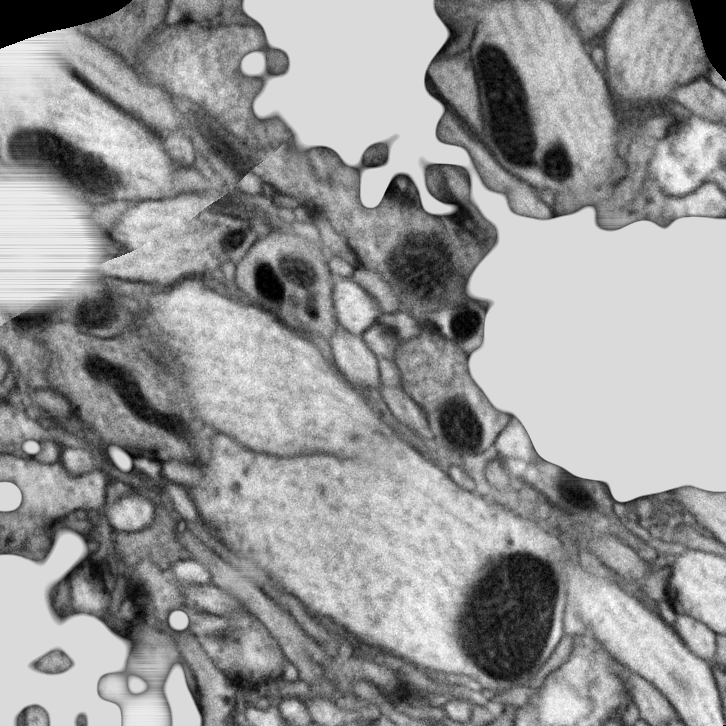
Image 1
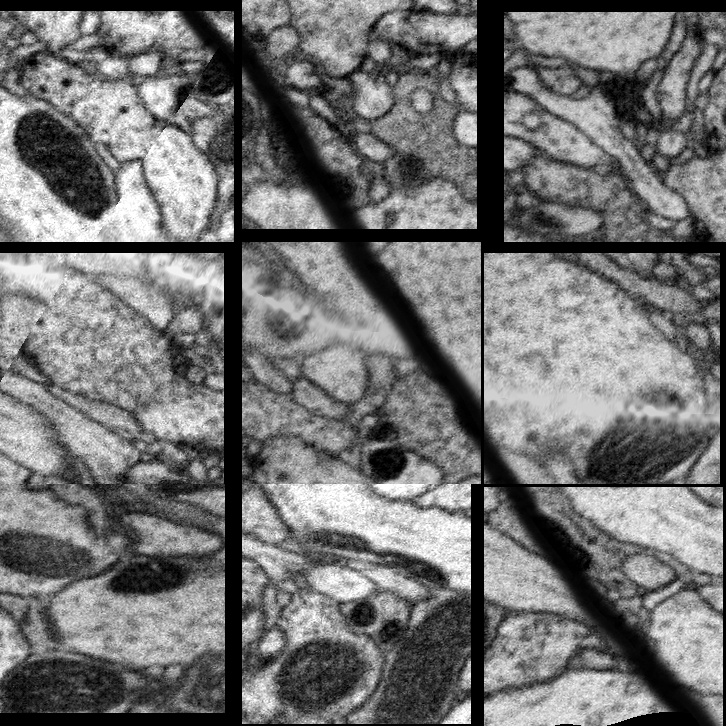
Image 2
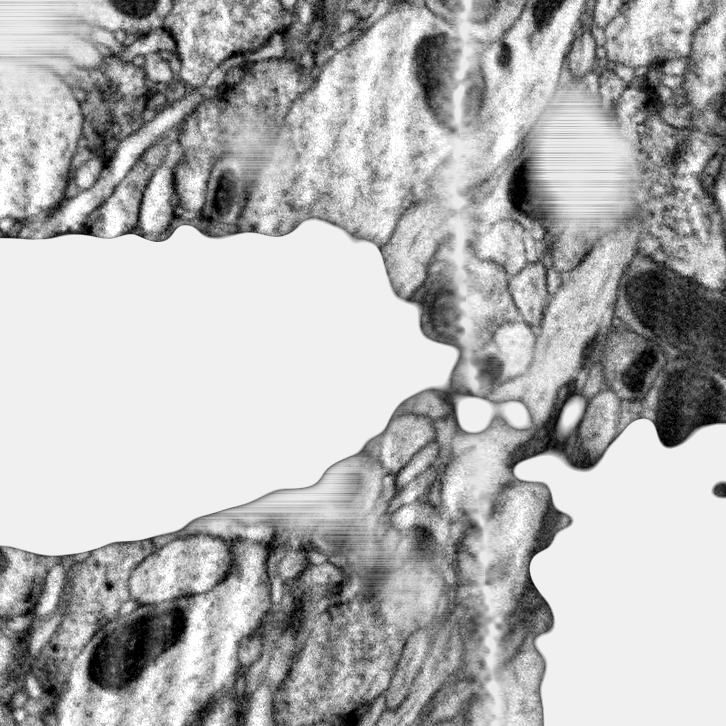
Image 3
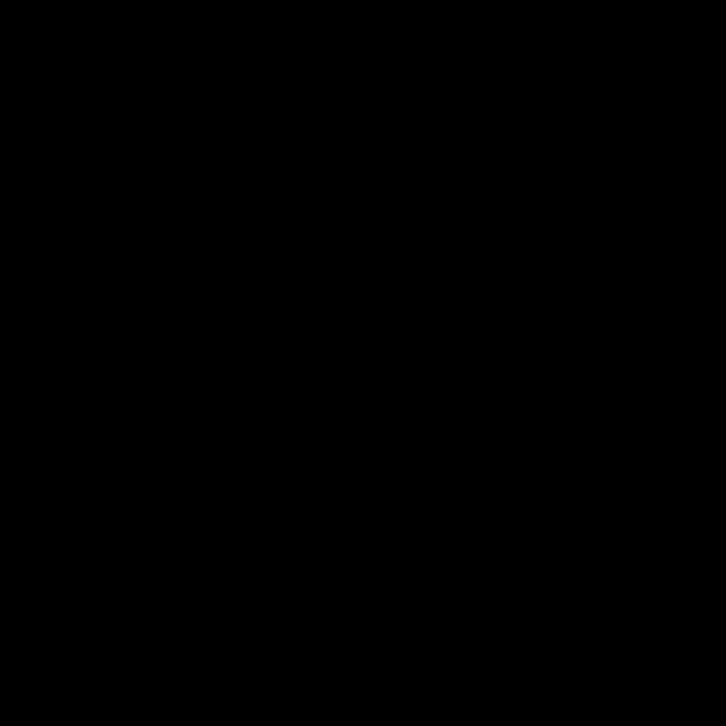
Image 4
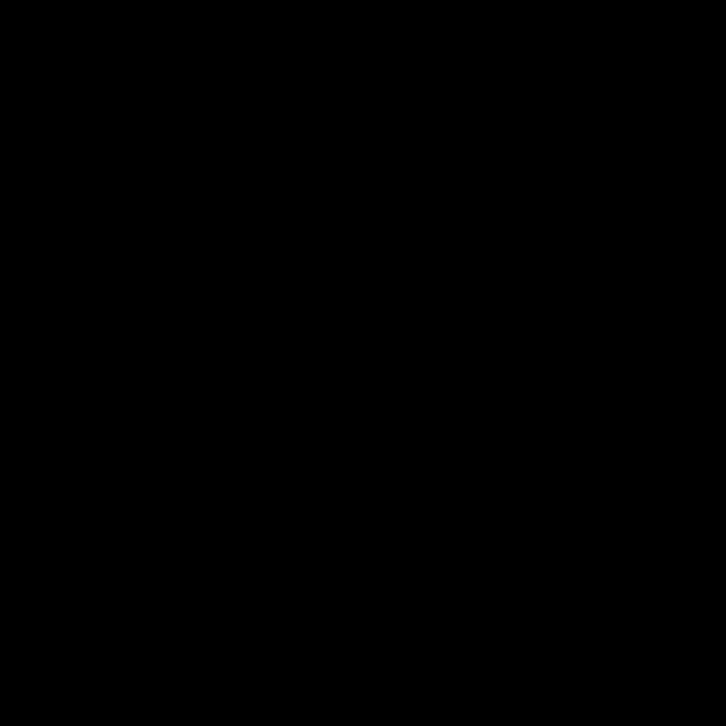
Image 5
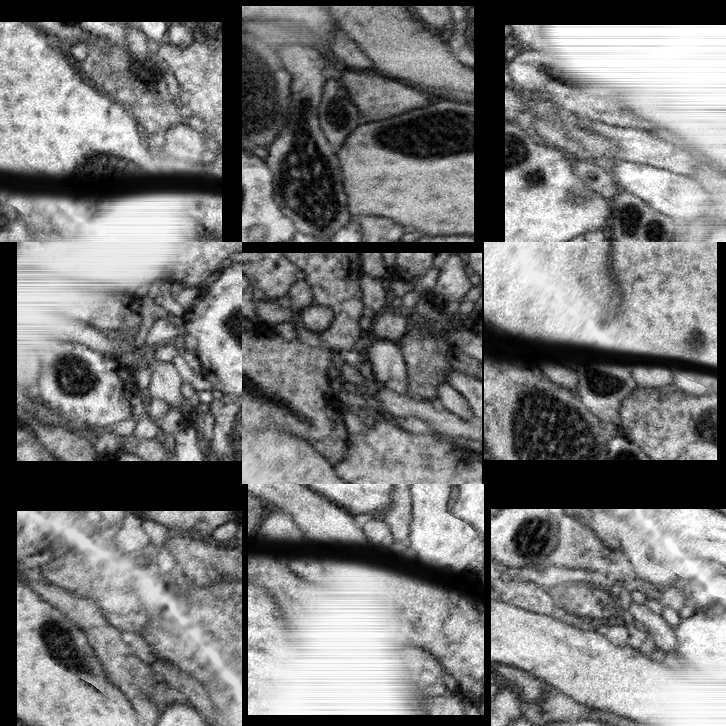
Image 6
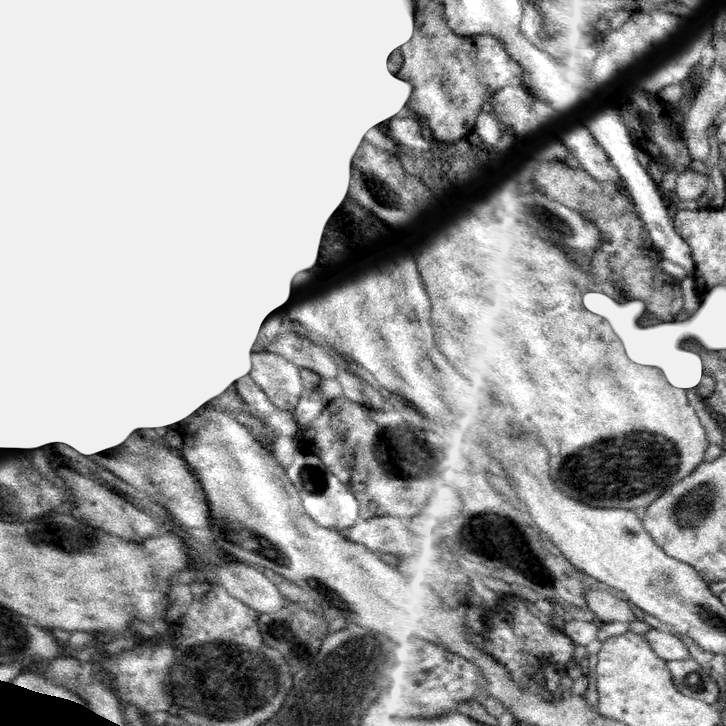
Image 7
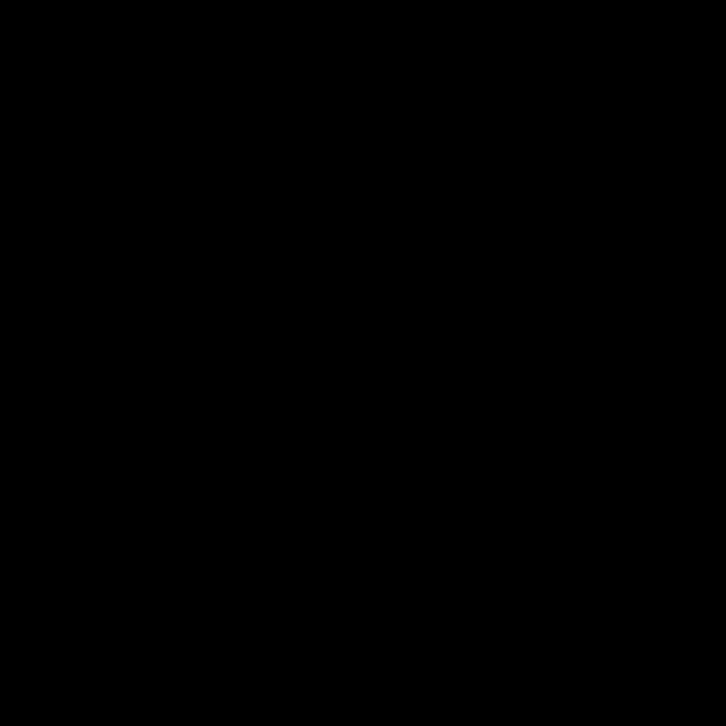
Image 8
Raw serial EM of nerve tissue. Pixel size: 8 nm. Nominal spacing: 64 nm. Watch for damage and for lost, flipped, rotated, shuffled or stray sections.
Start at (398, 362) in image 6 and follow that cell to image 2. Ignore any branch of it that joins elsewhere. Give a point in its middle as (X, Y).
(374, 98)

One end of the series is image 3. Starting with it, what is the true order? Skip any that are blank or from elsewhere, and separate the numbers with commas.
3, 7, 2, 1, 6

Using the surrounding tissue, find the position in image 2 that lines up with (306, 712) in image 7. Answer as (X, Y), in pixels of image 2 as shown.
(407, 684)

